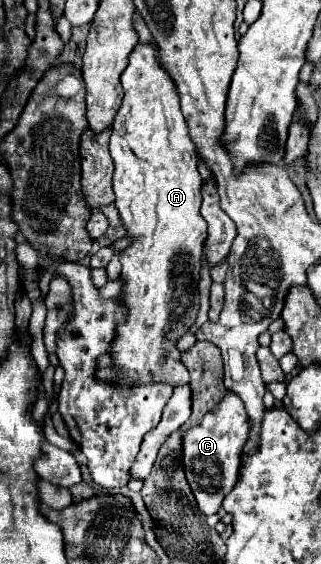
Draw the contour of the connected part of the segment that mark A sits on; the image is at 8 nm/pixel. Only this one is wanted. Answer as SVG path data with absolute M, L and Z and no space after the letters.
M137 44L133 48L133 52L129 54L129 64L125 68L125 72L121 74L121 84L123 84L123 104L115 116L115 124L113 124L113 132L111 132L111 142L109 142L109 150L111 150L111 158L115 164L115 172L113 172L113 190L115 190L115 206L119 210L123 228L127 230L127 238L131 238L131 244L121 250L119 260L121 260L121 272L119 272L119 280L121 280L121 294L119 294L119 304L123 304L123 308L127 308L127 320L123 324L119 324L117 328L117 336L111 342L109 348L109 356L113 360L113 370L117 372L117 378L111 378L109 384L111 386L139 386L139 384L147 384L147 382L165 382L171 384L173 388L179 384L187 384L189 382L189 372L181 362L181 352L177 348L177 340L195 324L197 320L197 312L199 312L199 270L201 270L201 252L203 252L203 242L207 238L207 224L199 214L199 206L201 206L201 182L203 178L197 172L197 150L195 144L189 138L187 132L187 124L185 118L181 114L179 108L179 94L177 88L171 80L171 76L157 64L155 60L155 48L149 44Z

